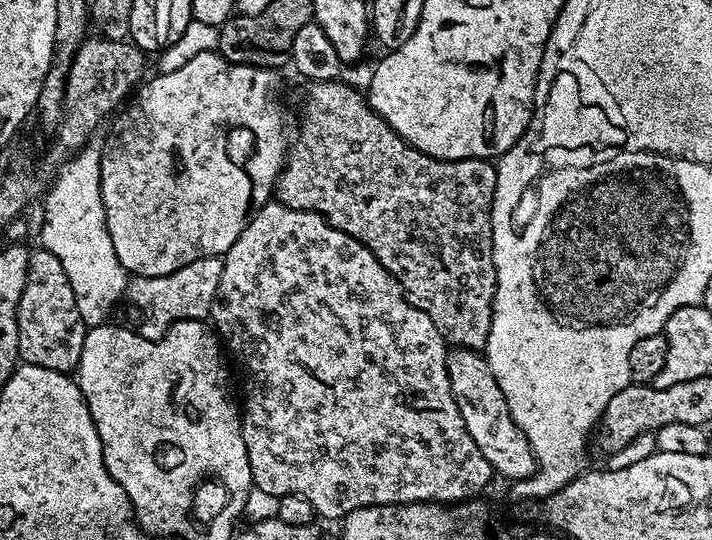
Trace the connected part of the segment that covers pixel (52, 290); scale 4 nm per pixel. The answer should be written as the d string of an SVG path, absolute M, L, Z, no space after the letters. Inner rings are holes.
M33 251L28 261L28 285L18 302L18 346L20 360L42 366L46 370L72 374L79 369L84 345L86 322L80 313L80 303L74 298L70 278L62 270L62 262L54 254Z

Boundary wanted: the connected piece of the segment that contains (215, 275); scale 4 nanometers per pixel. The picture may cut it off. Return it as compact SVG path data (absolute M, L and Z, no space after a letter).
M200 256L172 272L133 275L133 280L128 284L128 300L140 315L140 335L151 340L161 340L175 320L203 317L216 302L216 291L222 282L223 269L221 257Z

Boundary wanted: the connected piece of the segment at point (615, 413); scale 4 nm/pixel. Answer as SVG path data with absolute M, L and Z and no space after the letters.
M629 384L607 402L600 415L600 423L594 430L594 444L604 456L624 449L634 437L644 432L655 432L664 425L681 422L681 401L685 396L685 385L658 388L655 385Z

